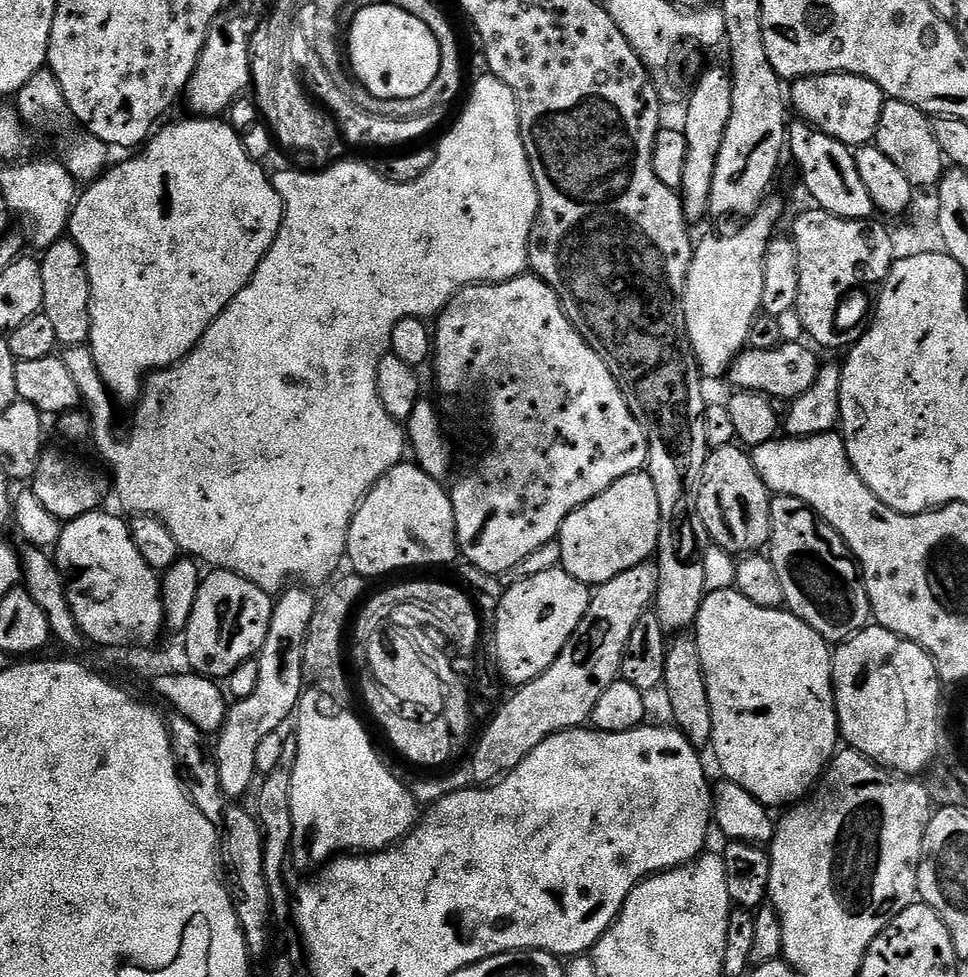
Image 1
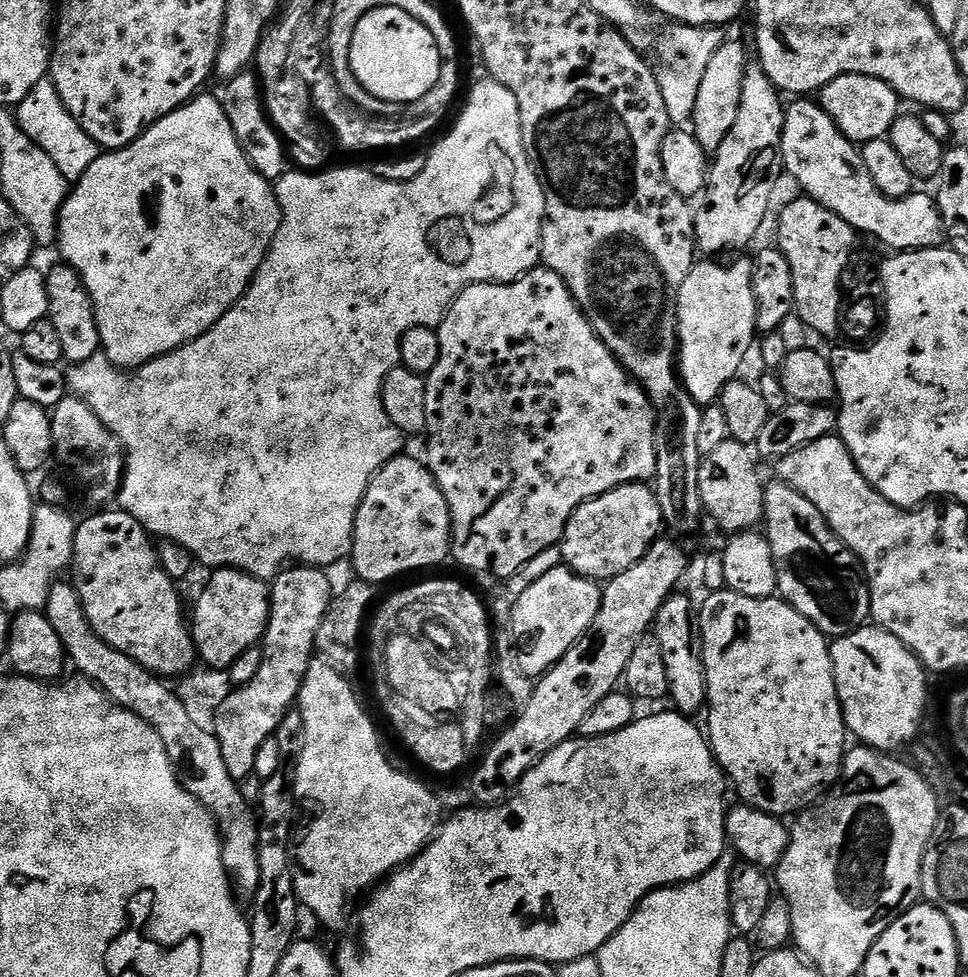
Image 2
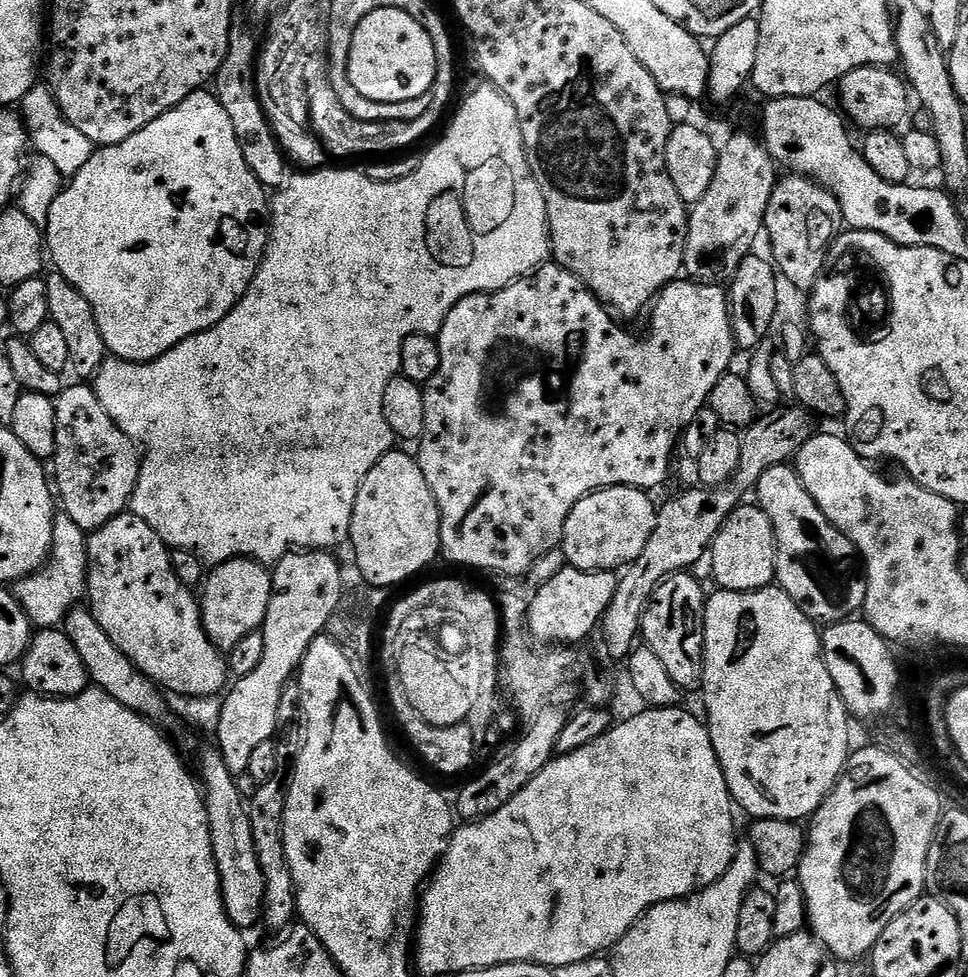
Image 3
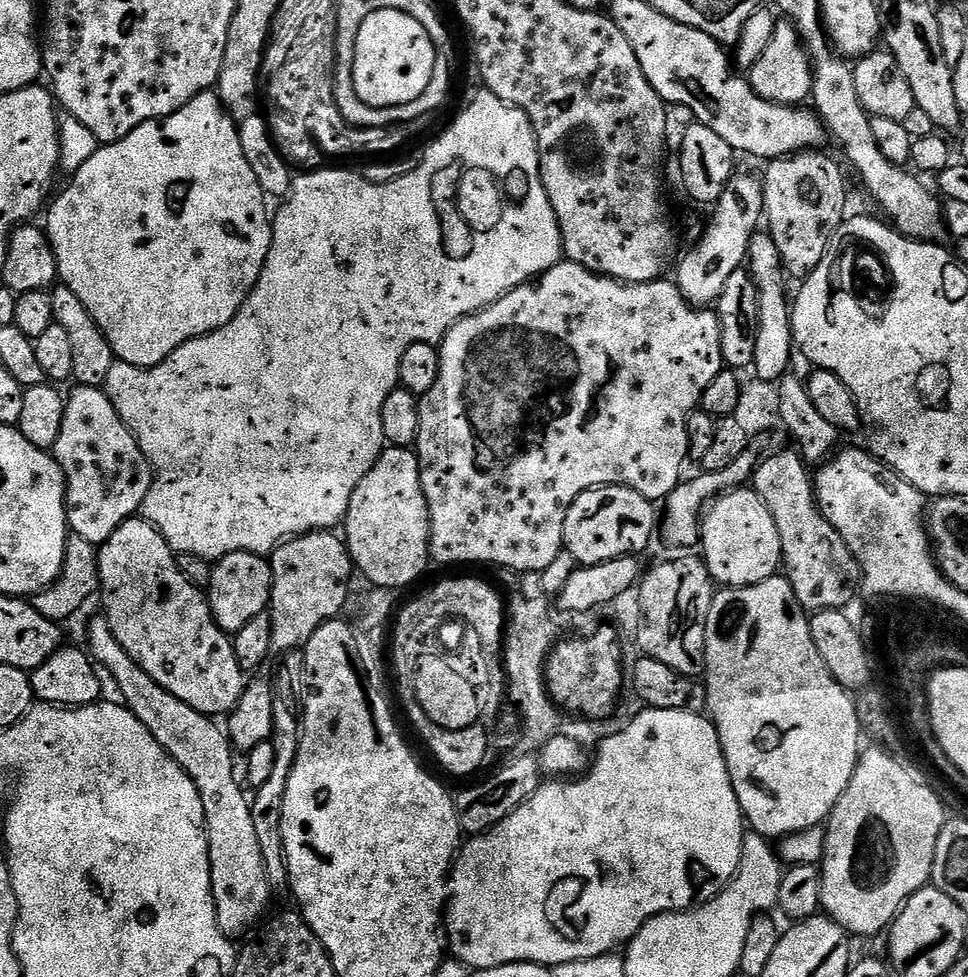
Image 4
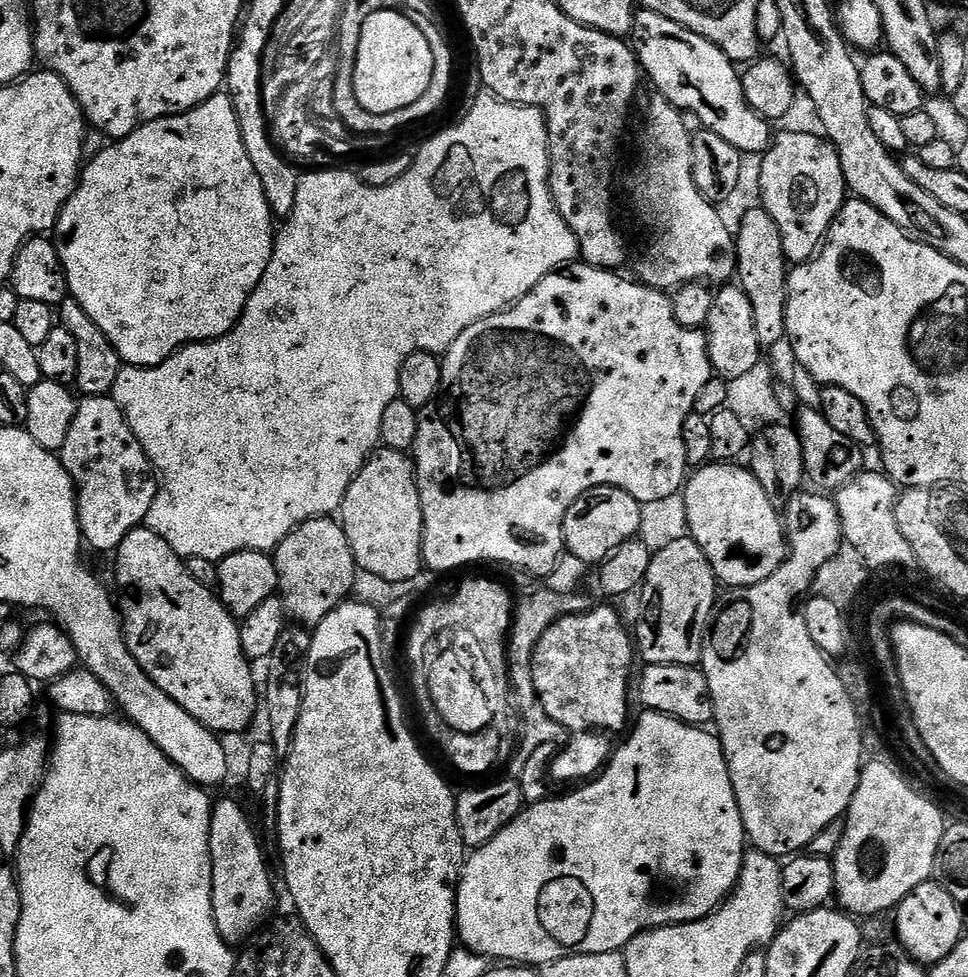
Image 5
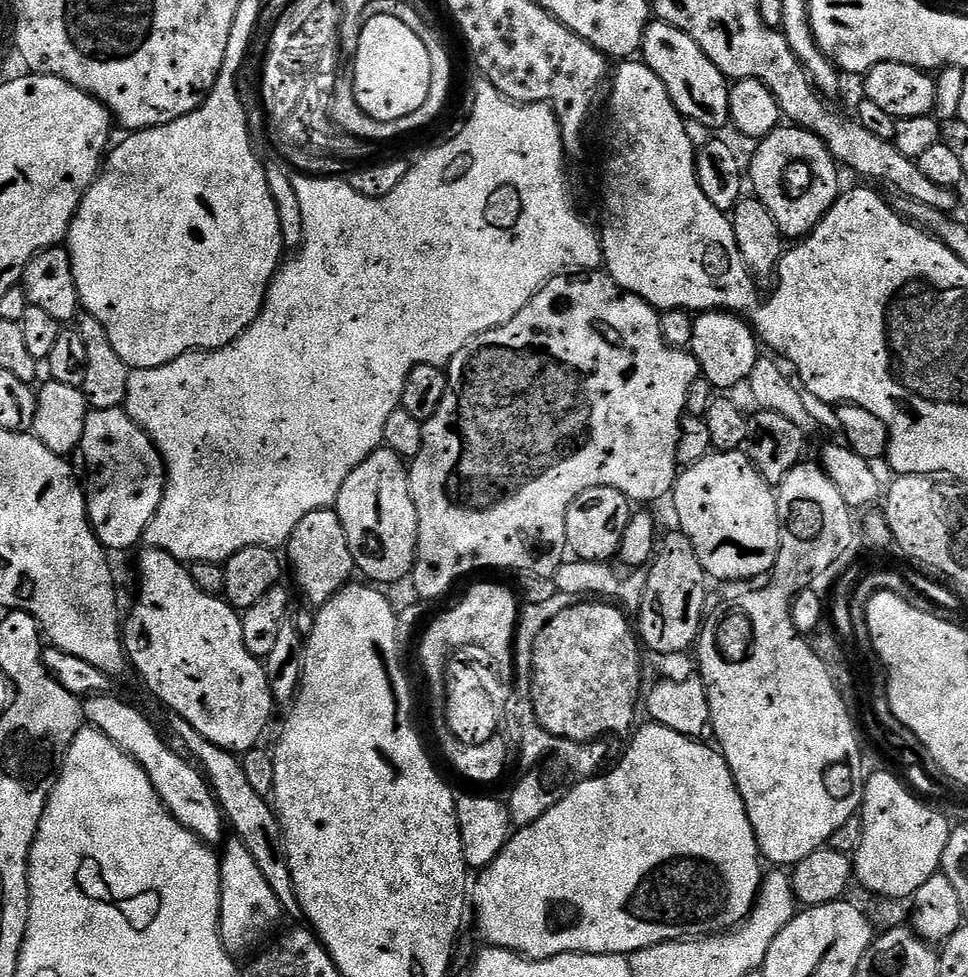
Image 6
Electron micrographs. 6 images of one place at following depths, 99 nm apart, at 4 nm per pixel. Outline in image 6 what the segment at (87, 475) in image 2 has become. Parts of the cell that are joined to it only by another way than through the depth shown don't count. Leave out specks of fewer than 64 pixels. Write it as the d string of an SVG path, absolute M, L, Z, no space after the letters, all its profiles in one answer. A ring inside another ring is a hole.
M123 408L114 410L91 409L86 418L86 430L82 430L82 442L78 456L84 459L86 495L88 497L88 520L94 534L109 553L124 552L144 539L146 526L156 517L158 506L164 497L166 469L164 459L156 449L154 441L128 417Z

